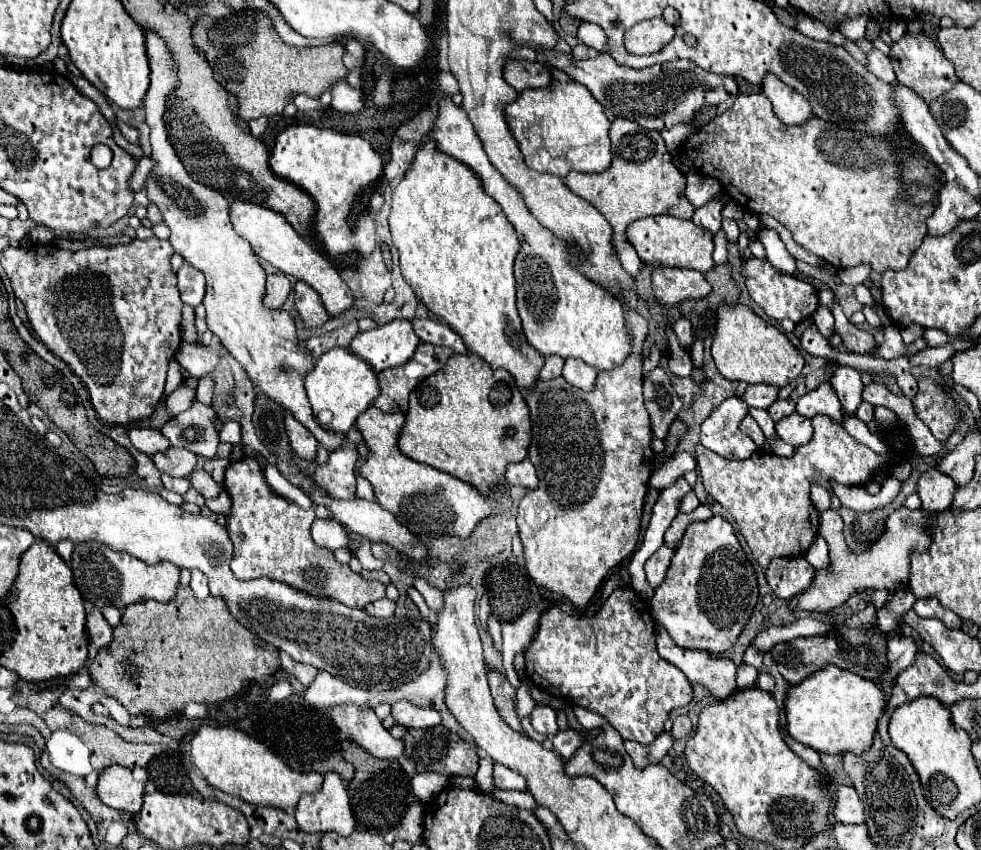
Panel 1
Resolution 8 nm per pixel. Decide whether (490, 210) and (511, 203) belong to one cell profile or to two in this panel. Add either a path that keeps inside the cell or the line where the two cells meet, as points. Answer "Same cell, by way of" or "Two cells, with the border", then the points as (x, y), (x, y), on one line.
Two cells, with the border (463, 163), (480, 180), (483, 192), (486, 192), (500, 204), (500, 207), (504, 210), (504, 215), (514, 226), (519, 239), (519, 251), (515, 260)

